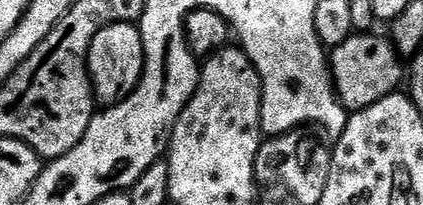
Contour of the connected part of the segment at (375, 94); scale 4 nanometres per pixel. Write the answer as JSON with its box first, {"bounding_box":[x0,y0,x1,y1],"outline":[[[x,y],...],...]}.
{"bounding_box":[329,34,405,113],"outline":[[[353,34],[341,46],[330,49],[329,63],[331,75],[335,77],[335,90],[339,99],[347,107],[348,113],[360,112],[373,102],[392,95],[399,83],[405,80],[405,64],[395,45],[386,35]]]}

